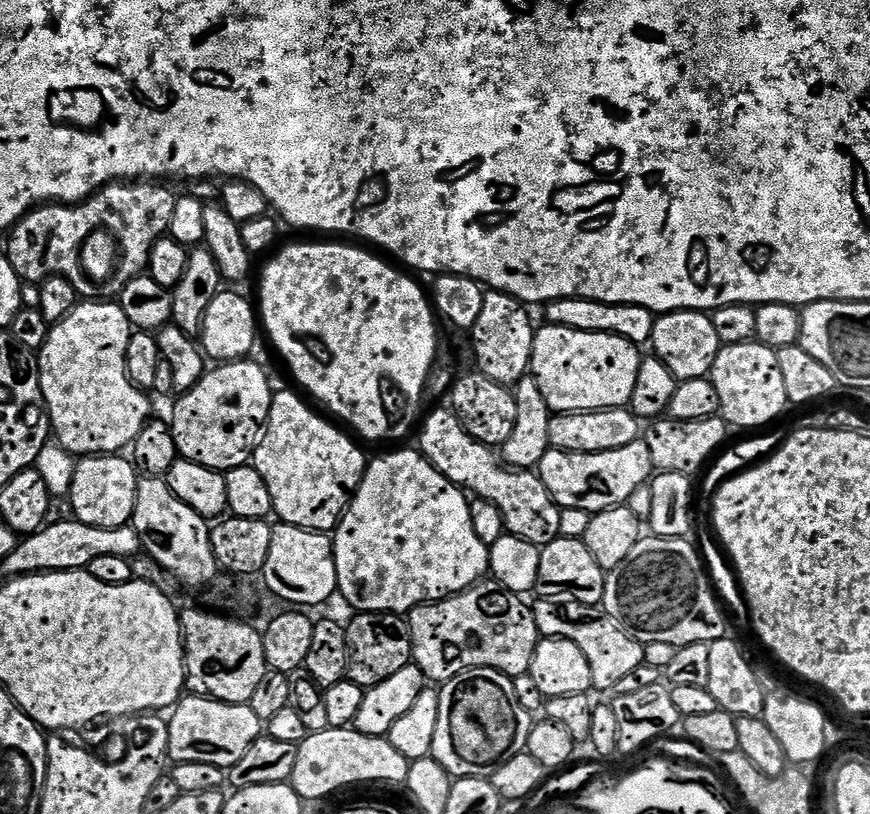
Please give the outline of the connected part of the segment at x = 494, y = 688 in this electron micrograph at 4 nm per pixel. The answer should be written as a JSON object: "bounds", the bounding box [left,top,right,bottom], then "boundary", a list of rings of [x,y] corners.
{"bounds":[439,678,528,777],"boundary":[[[482,678],[476,680],[468,686],[454,686],[453,680],[447,681],[439,689],[440,706],[446,706],[448,712],[448,732],[450,732],[450,740],[454,746],[454,754],[462,760],[462,764],[472,766],[474,776],[491,777],[491,770],[476,770],[476,766],[502,766],[506,762],[510,762],[510,758],[514,758],[518,753],[525,751],[528,747],[528,740],[524,737],[524,715],[528,711],[522,706],[519,691],[517,692],[500,692],[504,688],[500,688],[498,682],[490,682],[490,678]]]}

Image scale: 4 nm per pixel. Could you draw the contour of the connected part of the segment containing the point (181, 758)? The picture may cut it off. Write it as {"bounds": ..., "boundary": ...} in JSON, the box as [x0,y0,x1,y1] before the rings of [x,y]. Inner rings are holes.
{"bounds":[168,694,262,770],"boundary":[[[188,694],[171,709],[168,720],[170,746],[168,759],[173,765],[207,762],[231,770],[246,755],[246,750],[262,735],[262,721],[250,704],[227,704],[209,696]]]}

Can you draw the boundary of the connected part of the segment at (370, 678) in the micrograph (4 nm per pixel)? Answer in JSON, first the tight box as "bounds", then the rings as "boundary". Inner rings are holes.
{"bounds":[346,612,413,690],"boundary":[[[362,612],[353,617],[353,620],[346,624],[350,650],[347,679],[367,690],[378,686],[378,682],[386,682],[386,678],[391,678],[393,674],[398,674],[398,670],[413,663],[412,632],[408,629],[408,621],[403,615]]]}

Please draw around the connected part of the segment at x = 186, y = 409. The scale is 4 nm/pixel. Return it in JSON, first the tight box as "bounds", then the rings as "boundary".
{"bounds":[170,358,274,472],"boundary":[[[245,358],[221,363],[213,372],[205,371],[200,381],[183,393],[184,396],[176,404],[172,412],[170,427],[174,434],[174,446],[179,459],[189,460],[198,466],[206,466],[215,472],[229,472],[238,466],[249,463],[253,452],[260,444],[268,426],[274,387],[268,381],[268,372],[260,364],[255,364],[255,359]]]}

